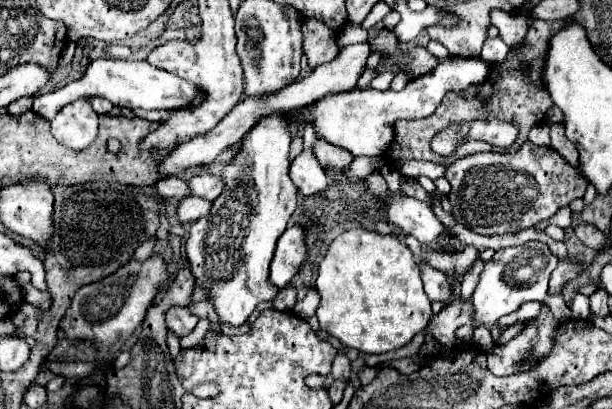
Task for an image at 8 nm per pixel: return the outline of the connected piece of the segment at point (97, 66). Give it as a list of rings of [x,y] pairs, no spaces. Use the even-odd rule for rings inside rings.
[[[92,60],[88,64],[88,70],[84,78],[80,78],[76,84],[66,84],[64,88],[58,88],[50,94],[34,96],[34,112],[44,116],[46,120],[52,120],[56,112],[78,98],[90,98],[90,96],[102,96],[110,100],[114,106],[122,108],[142,108],[142,110],[172,110],[172,108],[184,108],[190,104],[198,104],[202,100],[198,88],[192,84],[184,84],[184,80],[178,80],[178,76],[154,68],[146,62],[134,62],[134,60]]]

